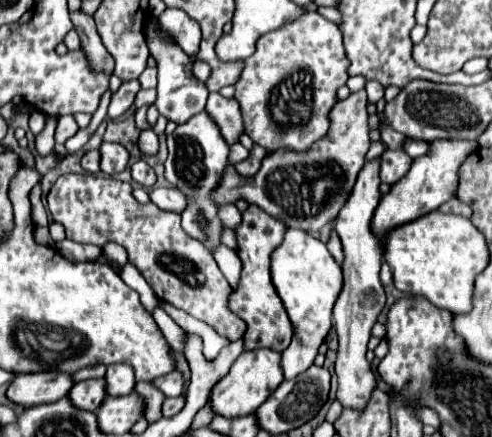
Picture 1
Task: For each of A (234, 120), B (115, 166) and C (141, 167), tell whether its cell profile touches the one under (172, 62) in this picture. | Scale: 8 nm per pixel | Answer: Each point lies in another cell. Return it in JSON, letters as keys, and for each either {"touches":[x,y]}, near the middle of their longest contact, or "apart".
{"A":{"touches":[206,100]},"B":"apart","C":"apart"}

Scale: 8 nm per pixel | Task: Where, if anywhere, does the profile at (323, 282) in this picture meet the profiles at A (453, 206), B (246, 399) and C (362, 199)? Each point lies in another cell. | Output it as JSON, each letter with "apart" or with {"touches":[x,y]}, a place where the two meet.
{"A":"apart","B":{"touches":[280,365]},"C":{"touches":[338,293]}}

